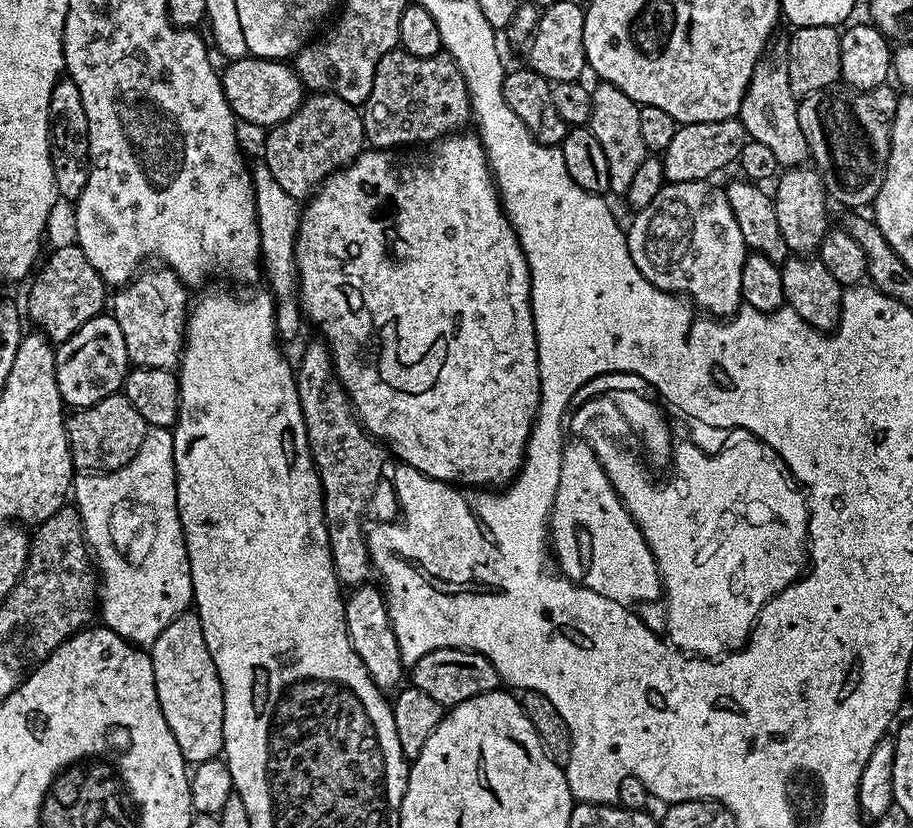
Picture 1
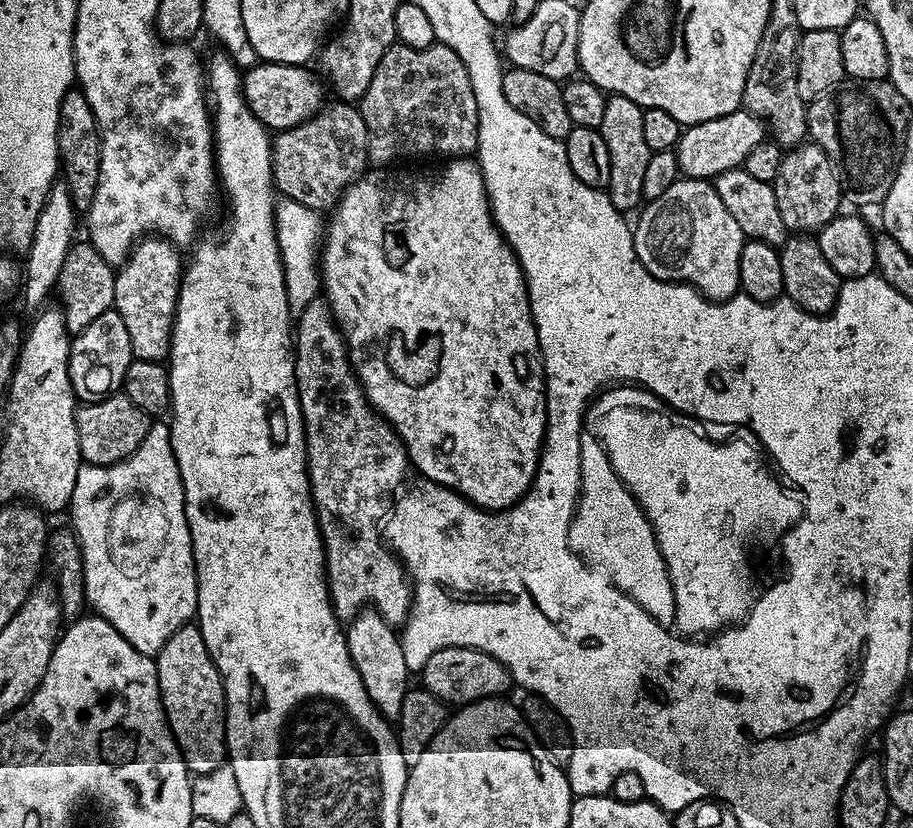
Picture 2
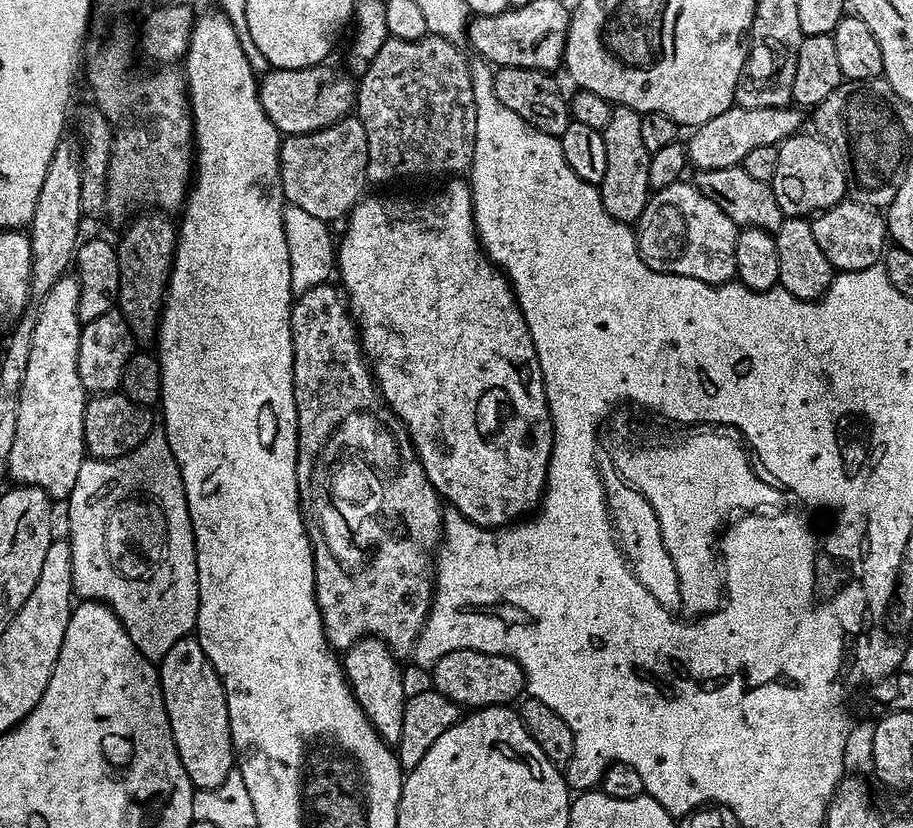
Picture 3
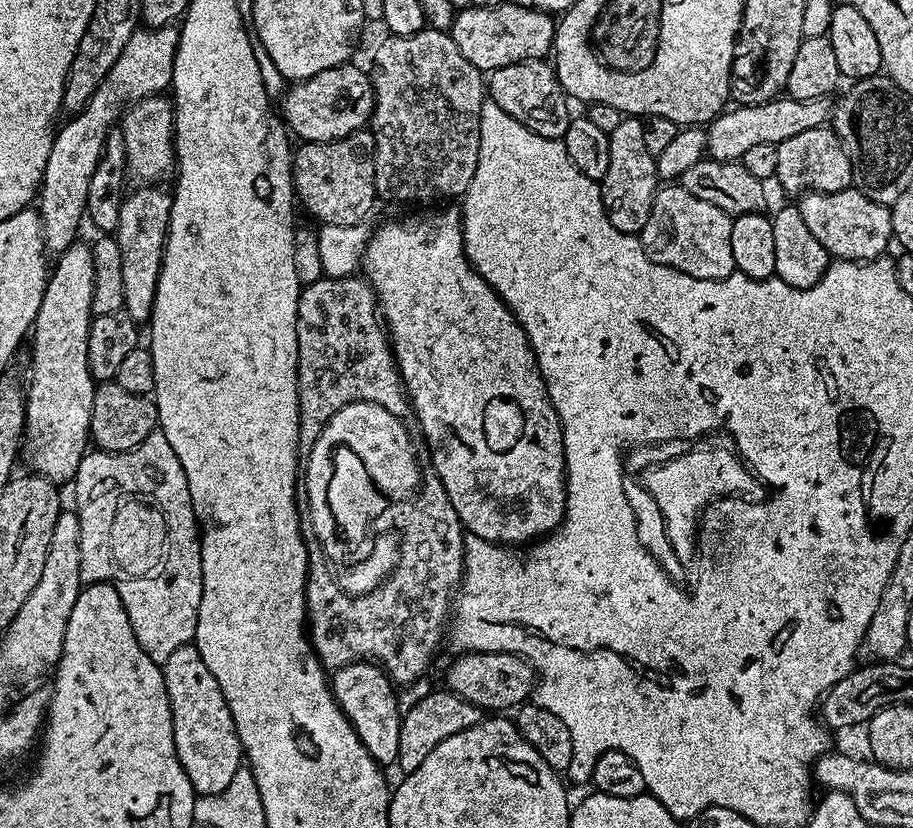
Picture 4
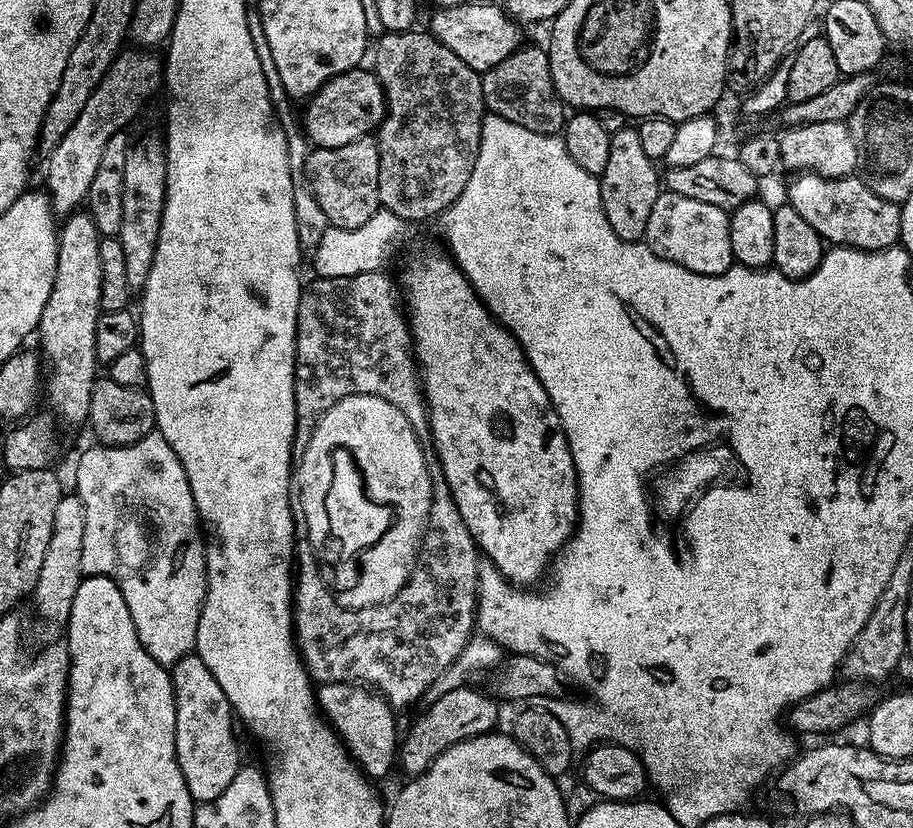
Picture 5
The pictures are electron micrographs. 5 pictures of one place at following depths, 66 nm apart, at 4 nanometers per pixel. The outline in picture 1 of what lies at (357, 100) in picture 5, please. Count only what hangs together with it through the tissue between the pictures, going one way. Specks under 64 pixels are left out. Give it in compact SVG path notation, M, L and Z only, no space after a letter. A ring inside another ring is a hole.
M249 54L240 60L231 61L227 66L229 68L222 72L224 97L237 121L254 123L267 130L273 124L290 119L306 99L304 83L287 63L261 60L259 56Z

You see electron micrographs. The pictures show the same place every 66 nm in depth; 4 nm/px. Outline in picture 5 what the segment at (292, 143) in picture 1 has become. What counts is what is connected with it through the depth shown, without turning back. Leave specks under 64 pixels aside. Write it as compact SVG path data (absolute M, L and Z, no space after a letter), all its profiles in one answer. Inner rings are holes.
M363 136L346 146L337 148L313 147L304 160L304 172L308 175L308 188L316 199L322 215L333 228L354 230L366 226L370 218L381 208L378 194L378 146L372 136Z

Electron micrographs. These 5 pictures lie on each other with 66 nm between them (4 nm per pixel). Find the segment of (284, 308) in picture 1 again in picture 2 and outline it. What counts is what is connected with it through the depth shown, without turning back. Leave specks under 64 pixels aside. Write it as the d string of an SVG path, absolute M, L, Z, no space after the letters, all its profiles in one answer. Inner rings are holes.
M279 197L275 206L275 232L282 258L288 310L295 318L300 316L312 300L317 299L322 286L319 246L324 237L324 220L321 213L314 211L312 207L294 202L288 197Z

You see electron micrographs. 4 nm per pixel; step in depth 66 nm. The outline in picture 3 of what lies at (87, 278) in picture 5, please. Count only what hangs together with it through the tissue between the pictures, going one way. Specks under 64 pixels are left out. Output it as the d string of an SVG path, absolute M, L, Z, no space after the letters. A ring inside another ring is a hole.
M69 274L58 278L54 286L44 295L44 301L38 306L38 323L34 325L34 346L30 346L30 363L26 366L26 378L22 378L22 390L18 398L18 426L14 426L14 446L10 446L10 458L8 459L8 476L17 485L29 484L38 486L46 490L46 494L51 496L53 501L67 501L68 496L74 490L74 482L78 482L78 470L82 470L86 459L86 449L84 447L84 405L86 403L86 393L82 386L82 378L78 378L78 342L80 341L80 330L82 321L80 319L80 281L75 275Z

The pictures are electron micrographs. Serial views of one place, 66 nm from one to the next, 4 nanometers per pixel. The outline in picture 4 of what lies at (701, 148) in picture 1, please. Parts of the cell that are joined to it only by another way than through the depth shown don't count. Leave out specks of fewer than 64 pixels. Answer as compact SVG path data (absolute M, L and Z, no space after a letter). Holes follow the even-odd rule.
M787 94L765 104L729 107L707 125L707 155L714 160L738 162L742 154L746 154L746 150L751 150L761 142L778 145L786 142L786 138L794 138L794 134L825 127L829 123L833 107L833 101L826 96L794 100Z

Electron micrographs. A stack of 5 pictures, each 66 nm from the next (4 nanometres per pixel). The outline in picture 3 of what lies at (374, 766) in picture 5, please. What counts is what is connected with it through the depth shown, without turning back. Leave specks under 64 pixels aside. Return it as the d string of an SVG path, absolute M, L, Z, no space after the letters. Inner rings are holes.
M365 636L346 649L342 656L344 676L352 688L358 706L366 714L370 726L374 726L384 743L395 746L402 734L402 714L404 713L404 676L400 673L397 657L393 656L388 645L374 636Z

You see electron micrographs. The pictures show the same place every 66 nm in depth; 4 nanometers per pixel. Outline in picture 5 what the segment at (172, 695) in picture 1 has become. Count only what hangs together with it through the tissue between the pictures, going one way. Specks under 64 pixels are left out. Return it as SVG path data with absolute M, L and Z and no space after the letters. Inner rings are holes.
M184 656L171 665L170 675L176 703L178 766L193 801L197 805L210 803L226 790L242 765L240 744L236 741L234 713L226 694L222 694L222 686L218 686L218 678L210 674L210 669L200 656Z

